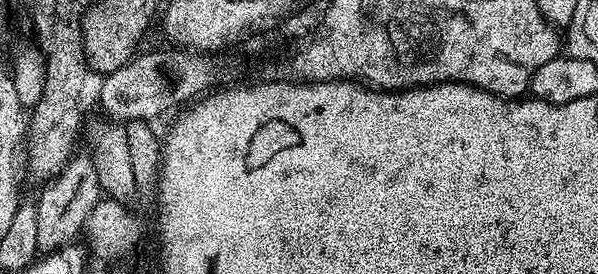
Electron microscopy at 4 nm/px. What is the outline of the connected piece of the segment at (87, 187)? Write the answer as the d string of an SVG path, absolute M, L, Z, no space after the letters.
M74 154L66 167L56 177L42 186L43 191L36 198L37 243L39 253L46 255L72 244L77 231L86 226L87 219L96 203L102 200L103 192L97 173L88 154Z

